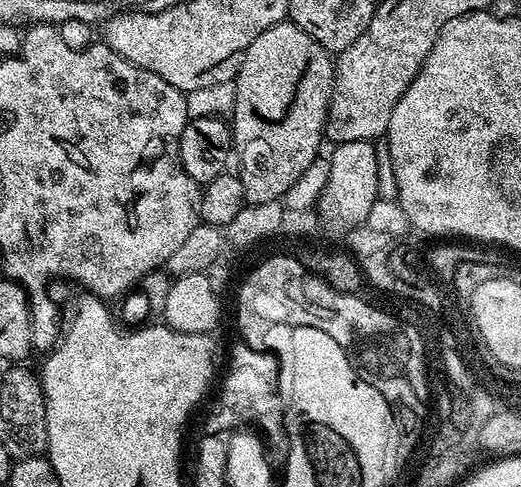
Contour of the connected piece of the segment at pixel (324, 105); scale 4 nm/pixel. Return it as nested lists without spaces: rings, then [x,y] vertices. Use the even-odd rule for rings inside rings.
[[[288,20],[271,24],[267,32],[259,32],[241,55],[239,72],[231,86],[234,98],[231,113],[232,149],[241,165],[239,177],[246,203],[278,201],[301,174],[322,153],[324,128],[329,116],[329,98],[333,94],[334,59],[303,28]]]

